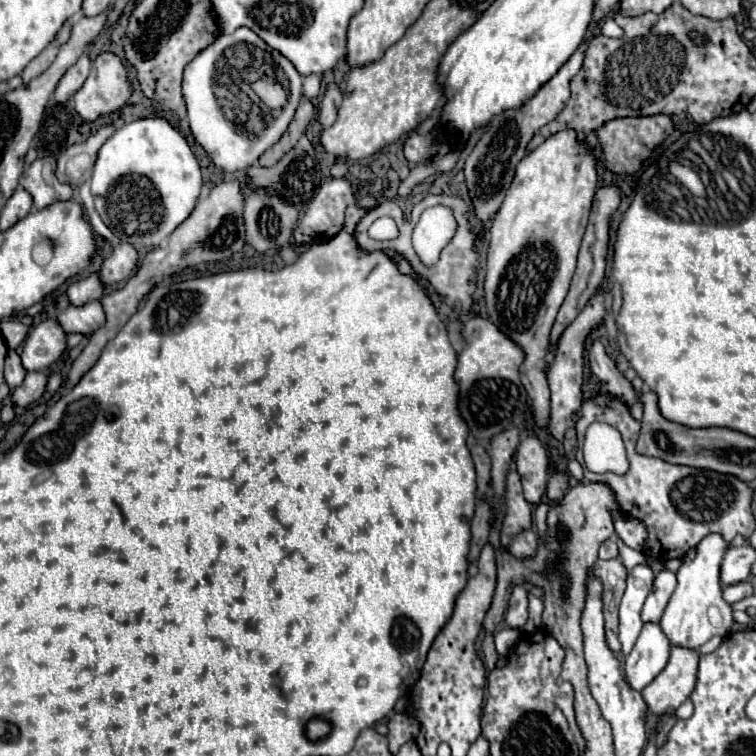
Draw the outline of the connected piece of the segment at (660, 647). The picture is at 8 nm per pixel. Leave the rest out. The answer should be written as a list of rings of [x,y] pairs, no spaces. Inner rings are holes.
[[[644,624],[634,650],[626,656],[624,674],[632,690],[646,688],[666,666],[670,656],[670,642],[658,624]]]

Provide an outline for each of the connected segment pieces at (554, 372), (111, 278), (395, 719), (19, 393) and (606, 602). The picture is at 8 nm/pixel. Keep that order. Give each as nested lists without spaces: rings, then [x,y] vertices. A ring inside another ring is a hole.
[[[598,292],[594,294],[594,298],[588,302],[588,306],[578,314],[578,318],[564,330],[560,342],[558,342],[558,348],[556,348],[556,356],[554,356],[554,362],[548,370],[548,386],[550,386],[550,424],[548,424],[548,432],[562,442],[564,434],[568,428],[574,428],[576,422],[574,422],[574,414],[580,410],[580,404],[582,404],[582,380],[584,380],[584,340],[588,336],[588,332],[598,326],[602,322],[602,318],[606,316],[606,306],[604,306],[604,296]]]
[[[106,240],[106,244],[112,252],[106,254],[102,268],[100,268],[100,284],[102,286],[124,282],[138,264],[138,250],[132,244],[124,244],[124,242],[112,244],[108,240]]]
[[[390,714],[388,718],[388,740],[390,740],[390,752],[396,754],[398,748],[412,740],[414,734],[418,734],[418,720],[414,720],[410,714]]]
[[[52,368],[42,370],[42,372],[28,372],[24,382],[12,392],[12,402],[16,406],[24,406],[26,408],[32,402],[40,400],[44,390],[46,390],[46,382],[48,382],[50,374],[52,374]]]
[[[620,558],[614,560],[596,560],[594,574],[600,578],[602,590],[602,610],[606,622],[606,644],[612,652],[620,652],[618,642],[618,604],[626,588],[626,568]]]

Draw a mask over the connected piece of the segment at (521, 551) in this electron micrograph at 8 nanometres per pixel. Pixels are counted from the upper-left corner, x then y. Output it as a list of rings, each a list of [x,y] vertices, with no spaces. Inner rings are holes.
[[[522,530],[508,546],[510,554],[514,554],[516,558],[528,558],[534,556],[538,546],[538,536],[532,530]]]

